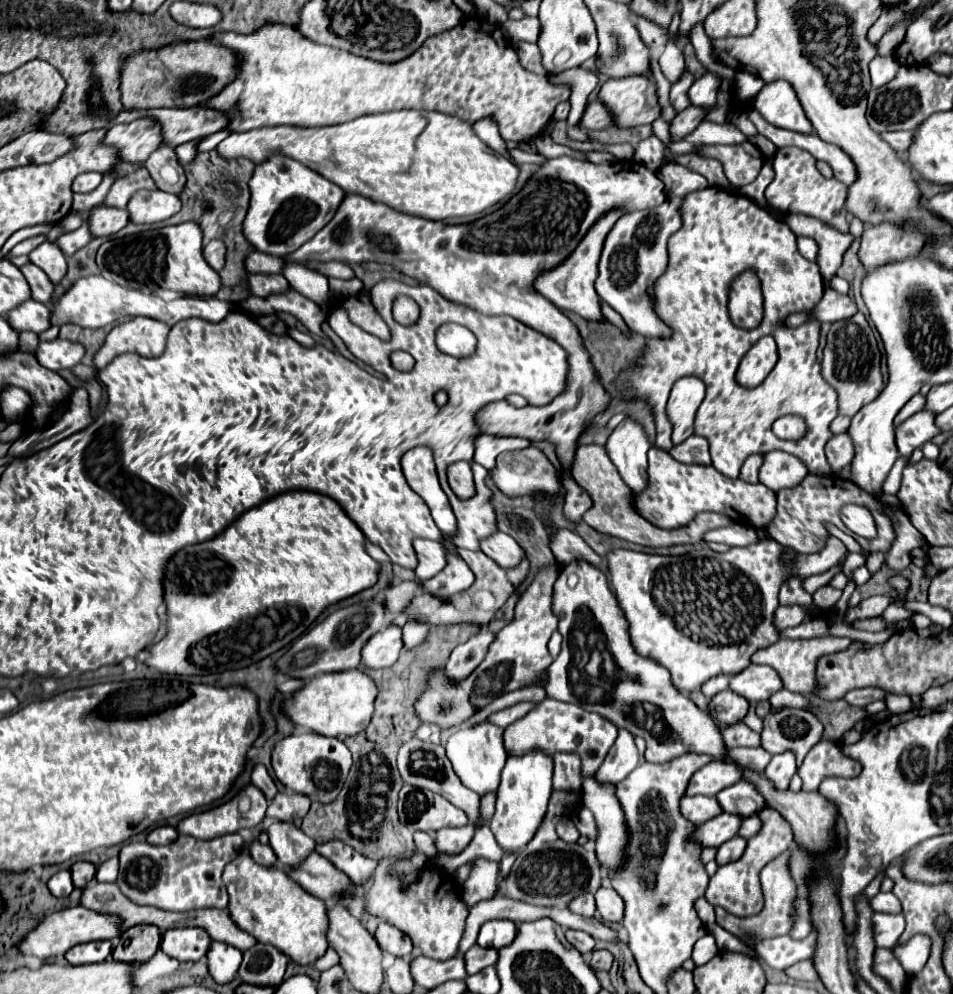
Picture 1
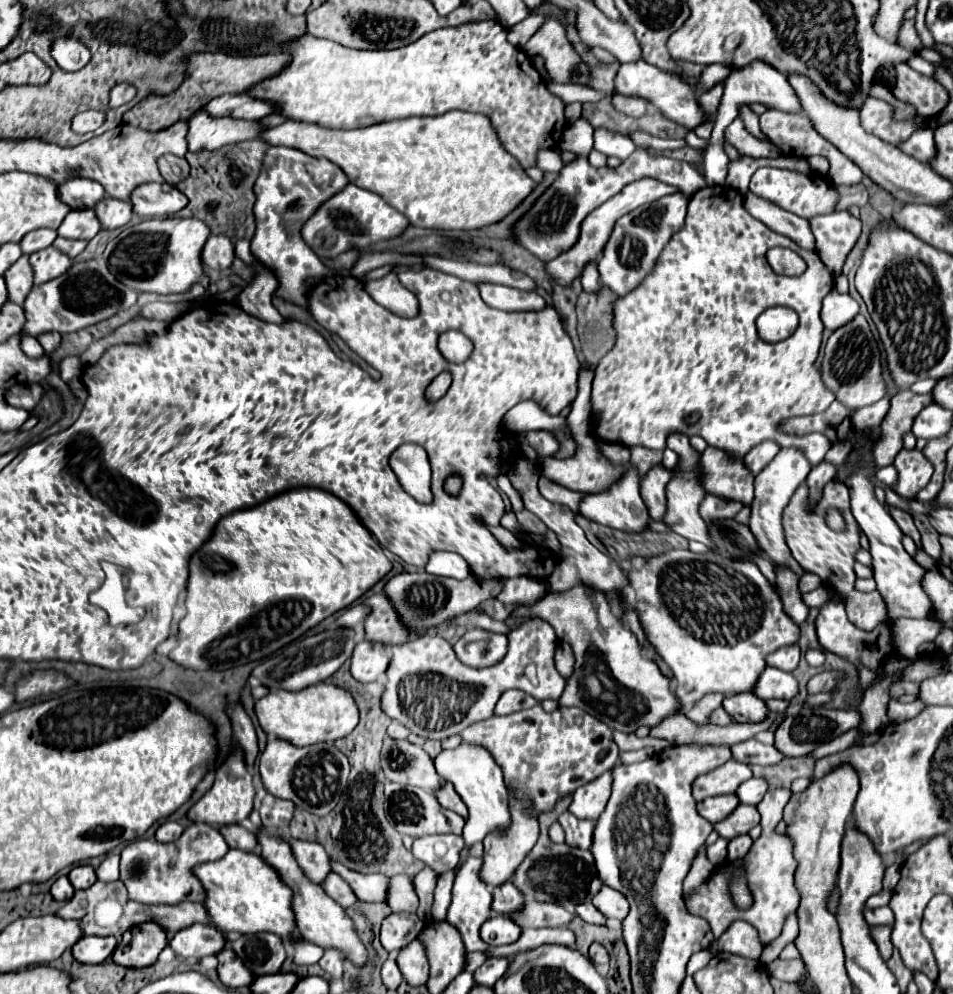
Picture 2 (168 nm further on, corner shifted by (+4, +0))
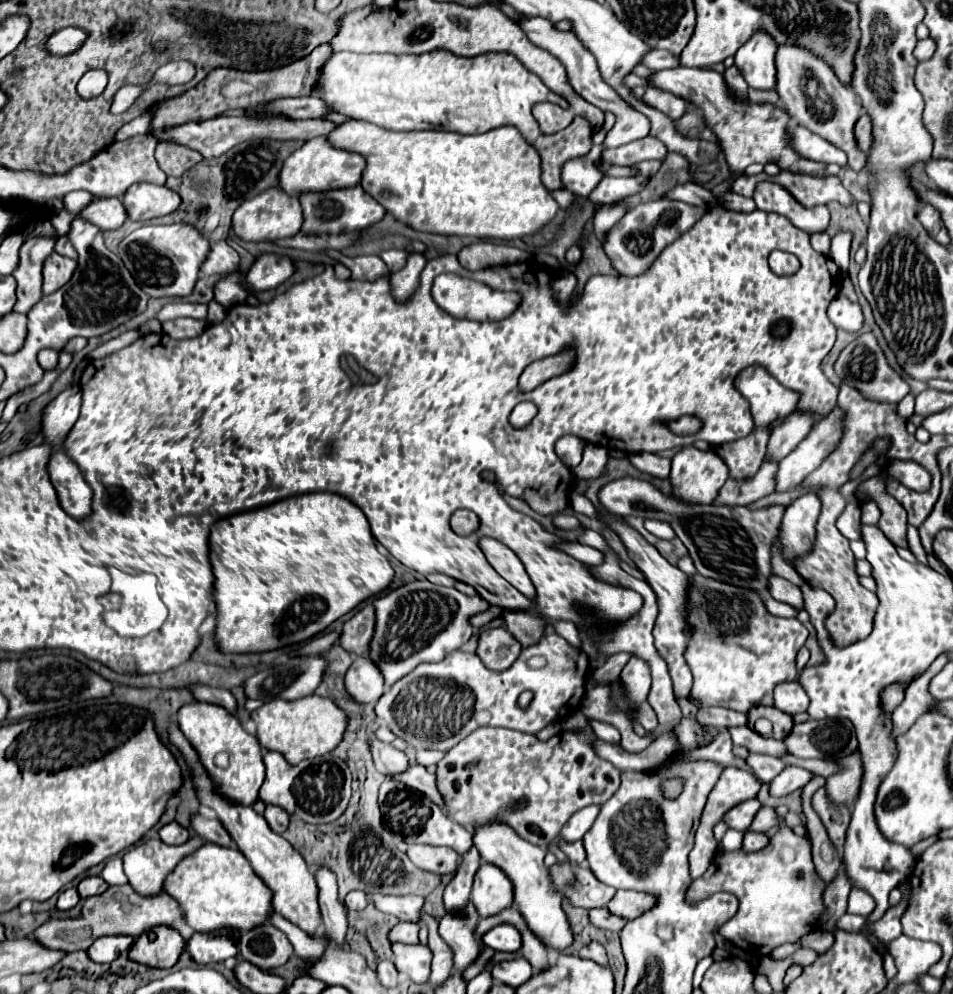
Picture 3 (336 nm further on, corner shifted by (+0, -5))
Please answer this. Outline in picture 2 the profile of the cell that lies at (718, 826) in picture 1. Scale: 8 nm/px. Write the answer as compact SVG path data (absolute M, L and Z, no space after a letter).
M738 805L736 811L728 819L716 823L714 829L726 839L734 839L738 835L748 833L758 823L760 823L760 813L754 805Z

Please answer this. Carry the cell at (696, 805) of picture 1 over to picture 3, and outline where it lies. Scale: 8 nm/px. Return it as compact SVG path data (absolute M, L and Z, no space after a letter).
M748 800L748 802L740 802L740 806L734 806L732 810L728 810L728 814L724 814L724 822L728 824L728 828L734 828L734 830L740 830L740 832L746 832L746 828L750 826L756 810L760 808L760 800Z

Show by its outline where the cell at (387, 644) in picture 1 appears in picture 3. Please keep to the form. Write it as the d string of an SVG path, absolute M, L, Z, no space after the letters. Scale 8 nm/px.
M358 656L348 668L346 690L360 704L376 702L384 694L384 678L368 656Z

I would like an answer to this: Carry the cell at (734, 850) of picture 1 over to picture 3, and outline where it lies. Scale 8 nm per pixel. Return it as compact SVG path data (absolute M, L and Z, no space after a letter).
M746 832L744 834L744 842L742 842L742 850L744 852L756 852L760 848L764 848L768 844L768 838L764 834L754 834L754 832Z

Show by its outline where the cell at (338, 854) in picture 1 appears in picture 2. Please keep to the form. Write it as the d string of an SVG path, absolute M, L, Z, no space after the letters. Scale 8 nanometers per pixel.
M332 861L332 871L338 873L354 891L354 895L360 899L360 901L372 901L372 903L378 903L378 901L386 901L388 897L388 877L384 875L362 875L362 873L356 873L356 871L348 871L344 869L344 865L340 863L334 863Z

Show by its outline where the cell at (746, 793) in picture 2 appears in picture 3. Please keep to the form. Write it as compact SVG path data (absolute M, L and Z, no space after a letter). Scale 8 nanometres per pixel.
M786 766L772 782L770 782L770 794L772 796L786 796L810 782L812 774L804 768L796 766Z

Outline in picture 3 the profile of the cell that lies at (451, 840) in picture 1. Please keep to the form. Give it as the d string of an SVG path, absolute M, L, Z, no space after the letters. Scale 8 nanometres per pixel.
M408 844L408 856L418 868L434 874L452 874L458 868L458 854L446 846Z

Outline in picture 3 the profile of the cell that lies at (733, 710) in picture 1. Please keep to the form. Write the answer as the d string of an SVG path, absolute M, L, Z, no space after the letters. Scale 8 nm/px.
M754 706L746 716L748 716L748 726L750 726L750 728L754 726L754 722L756 722L758 718L768 718L768 720L772 722L772 726L774 726L774 738L776 738L776 740L782 740L784 736L788 736L788 732L790 732L792 726L794 726L792 716L780 712L780 710L774 708L774 706Z

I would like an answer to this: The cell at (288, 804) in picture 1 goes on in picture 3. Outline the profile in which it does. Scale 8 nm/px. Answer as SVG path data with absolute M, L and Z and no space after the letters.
M272 804L266 806L264 818L266 818L266 822L270 824L270 828L272 828L276 834L284 834L284 830L288 828L288 822L290 822L290 814L288 814L284 808L272 806Z

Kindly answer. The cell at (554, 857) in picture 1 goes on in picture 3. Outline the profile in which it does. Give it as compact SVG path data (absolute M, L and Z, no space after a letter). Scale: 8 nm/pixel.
M568 860L556 862L550 868L550 878L556 890L562 892L562 896L566 896L572 902L572 906L586 908L586 910L606 906L610 898L616 894L616 890L604 886L592 874L590 868L584 868Z

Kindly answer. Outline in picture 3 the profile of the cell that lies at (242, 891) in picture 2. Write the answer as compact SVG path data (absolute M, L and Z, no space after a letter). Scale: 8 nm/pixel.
M206 842L204 848L196 850L176 866L164 884L164 892L180 902L186 924L194 932L216 932L220 928L248 932L264 922L270 922L274 912L272 890L252 870L248 858L240 854L236 846L222 848Z

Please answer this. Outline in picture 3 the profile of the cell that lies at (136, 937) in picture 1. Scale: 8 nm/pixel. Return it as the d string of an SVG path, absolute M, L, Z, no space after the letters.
M154 926L130 946L128 958L150 968L172 968L182 950L184 938L178 930L168 926Z

